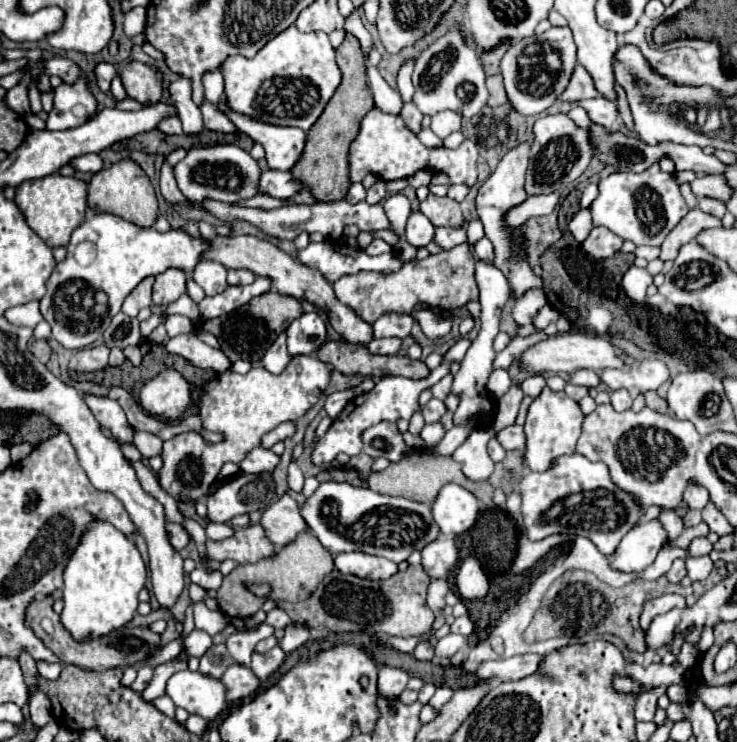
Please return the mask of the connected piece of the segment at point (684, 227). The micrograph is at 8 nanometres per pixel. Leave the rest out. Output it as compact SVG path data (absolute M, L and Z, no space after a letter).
M699 209L689 211L689 213L679 221L679 225L667 235L667 239L663 241L659 259L661 259L661 261L675 259L677 253L679 253L679 249L681 249L681 245L685 245L685 243L689 243L691 239L695 239L699 231L703 231L703 229L707 229L707 227L719 227L719 225L721 225L721 219L717 219L717 217L713 217L713 215L705 215L705 213L699 211Z

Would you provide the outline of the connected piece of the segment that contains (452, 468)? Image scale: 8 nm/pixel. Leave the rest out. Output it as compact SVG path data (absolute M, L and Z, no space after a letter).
M417 451L417 453L407 453L399 463L391 463L385 471L381 473L371 473L367 479L367 485L371 491L381 493L381 495L393 495L393 497L405 497L411 501L419 503L433 503L435 495L439 495L441 487L445 483L457 483L465 489L469 489L475 497L483 499L487 505L493 503L493 485L489 481L471 481L463 475L461 467L457 461L451 457L435 457L427 451Z

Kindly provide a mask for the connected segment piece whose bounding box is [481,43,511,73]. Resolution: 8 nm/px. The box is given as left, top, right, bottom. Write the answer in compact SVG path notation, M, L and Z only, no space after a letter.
M501 43L497 49L481 55L481 63L483 63L485 71L489 71L489 73L499 73L499 61L501 61L503 53L509 49L509 45L511 45L511 43Z

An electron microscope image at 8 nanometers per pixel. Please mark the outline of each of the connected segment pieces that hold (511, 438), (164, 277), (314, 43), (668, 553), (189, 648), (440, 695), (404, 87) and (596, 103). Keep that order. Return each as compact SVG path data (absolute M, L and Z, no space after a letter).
M511 425L507 429L503 429L501 433L497 433L499 443L505 449L519 449L523 451L523 443L525 443L525 435L523 435L523 427L521 425Z
M167 269L155 277L153 285L153 303L167 307L185 293L185 273L179 269Z
M295 25L273 37L253 59L243 55L229 57L223 63L225 97L231 109L273 125L299 127L307 131L341 83L341 71L335 63L335 49L321 31L301 33Z
M665 547L665 549L661 549L661 553L659 553L657 559L655 559L655 563L651 563L651 567L647 567L647 569L641 573L641 579L653 581L655 577L663 575L663 573L671 567L673 559L677 559L677 557L685 559L685 555L687 555L685 549L675 549L675 547Z
M193 629L189 635L183 637L183 649L189 657L201 657L205 655L205 651L213 645L211 641L211 635L207 635L205 631L199 631L199 629Z
M441 685L441 687L437 687L437 691L435 691L435 695L431 697L429 705L431 705L433 709L441 709L451 697L453 697L453 689L447 687L447 685Z
M407 61L407 63L401 67L399 77L397 77L397 89L399 89L403 101L411 101L411 91L409 91L411 73L413 73L413 61Z
M593 97L593 99L583 99L583 101L575 101L573 105L579 105L587 111L589 119L603 125L605 129L613 129L619 123L619 111L615 101L609 101L605 97Z

